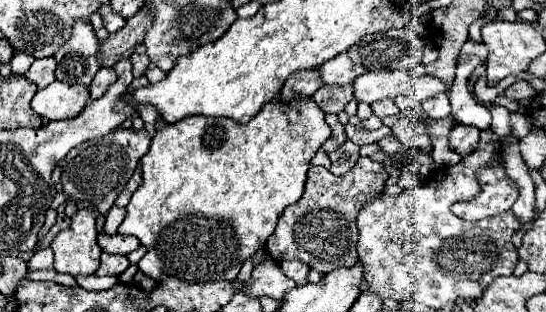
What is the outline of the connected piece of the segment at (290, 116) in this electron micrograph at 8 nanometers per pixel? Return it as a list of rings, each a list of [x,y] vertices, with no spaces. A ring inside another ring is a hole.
[[[298,97],[290,105],[280,101],[266,103],[266,107],[246,125],[234,123],[232,119],[202,115],[186,117],[172,125],[158,119],[152,147],[140,159],[142,185],[134,191],[126,207],[126,217],[118,227],[118,235],[136,235],[148,249],[140,259],[140,271],[154,281],[160,281],[162,275],[176,275],[188,283],[232,283],[242,263],[266,245],[282,211],[298,203],[304,195],[310,159],[328,137],[330,127],[324,121],[324,111],[312,97]]]

